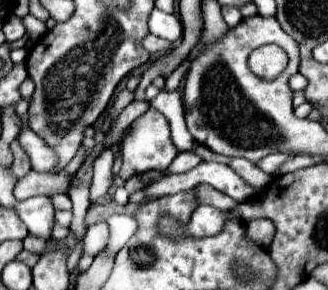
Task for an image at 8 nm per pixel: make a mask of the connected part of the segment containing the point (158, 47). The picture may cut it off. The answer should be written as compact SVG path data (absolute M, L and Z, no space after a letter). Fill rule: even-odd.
M149 35L145 39L145 49L149 49L151 53L167 53L169 49L173 49L173 45L169 41L163 41L163 39L155 37L155 35Z

